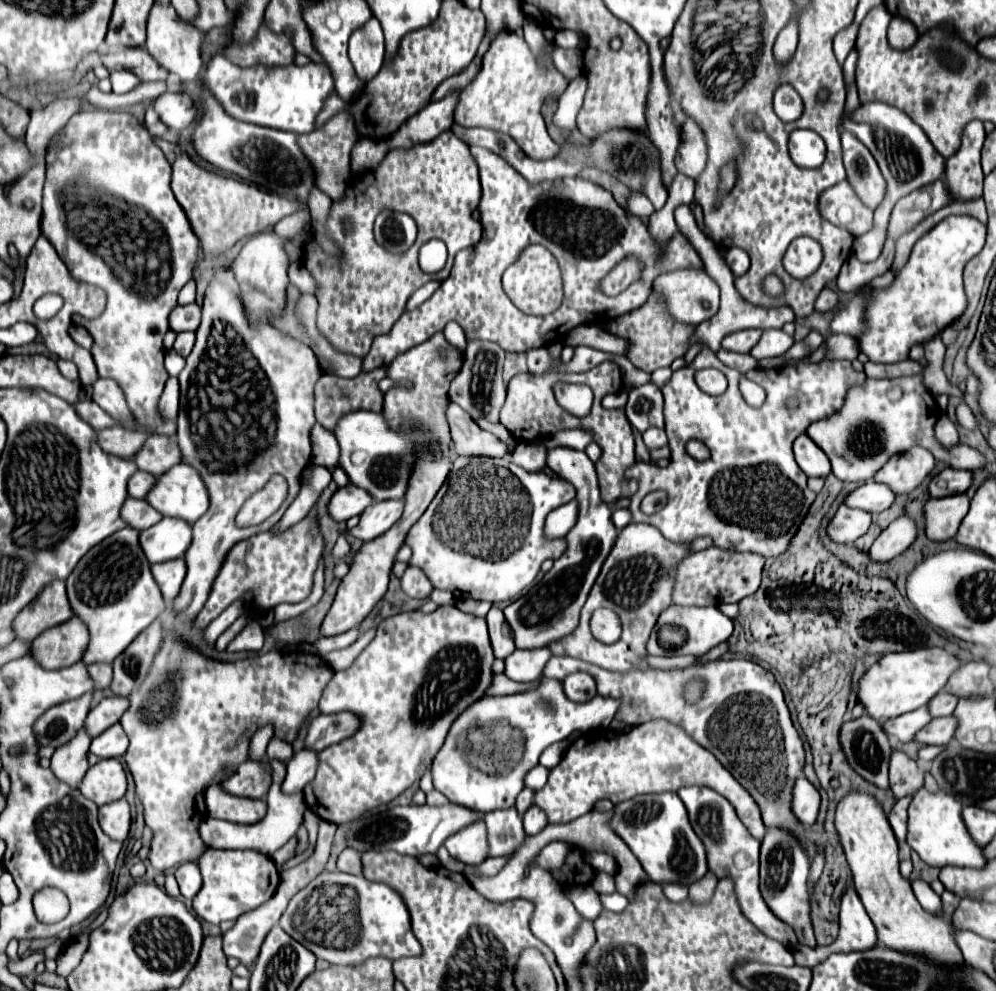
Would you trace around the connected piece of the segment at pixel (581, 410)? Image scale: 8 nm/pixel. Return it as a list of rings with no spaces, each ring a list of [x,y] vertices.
[[[556,384],[554,388],[558,404],[574,416],[588,416],[592,408],[592,390],[578,384]]]

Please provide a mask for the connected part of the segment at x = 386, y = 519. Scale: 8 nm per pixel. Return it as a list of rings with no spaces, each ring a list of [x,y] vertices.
[[[402,500],[374,502],[372,506],[368,506],[368,510],[364,510],[364,514],[360,514],[360,522],[356,528],[350,530],[350,534],[364,542],[372,540],[384,534],[394,522],[398,522],[402,516],[402,510],[404,510]]]

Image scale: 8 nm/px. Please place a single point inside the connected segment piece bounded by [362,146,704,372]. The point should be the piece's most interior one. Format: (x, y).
(579, 222)

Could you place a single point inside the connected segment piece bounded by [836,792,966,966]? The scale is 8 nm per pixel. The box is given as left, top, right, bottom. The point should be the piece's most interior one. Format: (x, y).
(872, 851)

